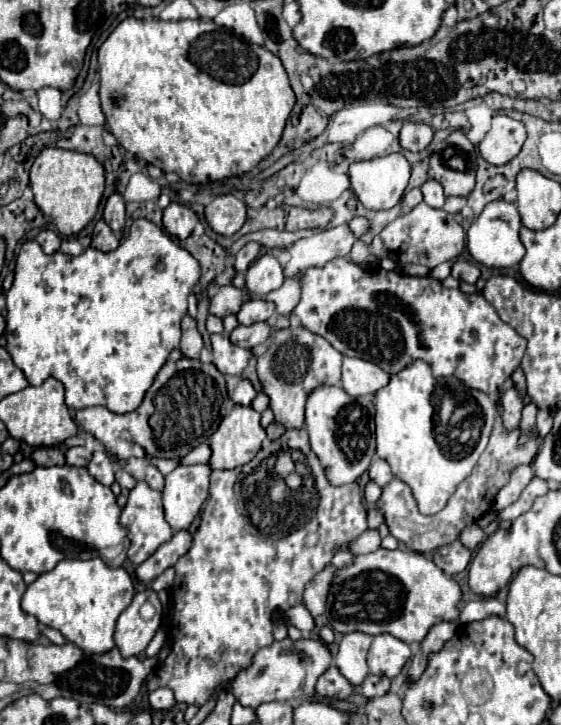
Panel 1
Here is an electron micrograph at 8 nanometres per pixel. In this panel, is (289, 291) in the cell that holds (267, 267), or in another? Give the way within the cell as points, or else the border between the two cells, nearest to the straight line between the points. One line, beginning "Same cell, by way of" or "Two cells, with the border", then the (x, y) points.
Two cells, with the border (265, 299), (265, 297), (270, 292), (273, 292), (274, 290), (280, 288), (280, 286), (282, 286), (282, 284), (287, 279)

